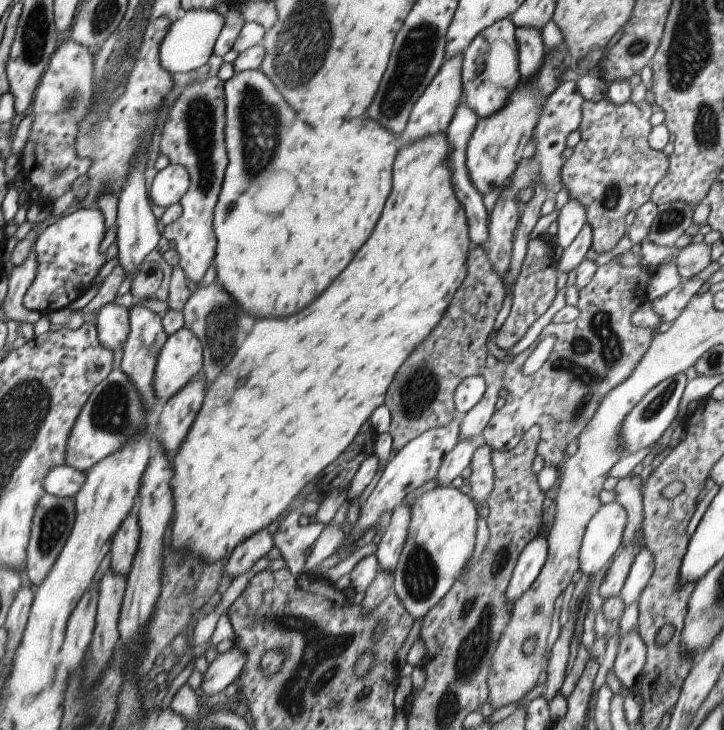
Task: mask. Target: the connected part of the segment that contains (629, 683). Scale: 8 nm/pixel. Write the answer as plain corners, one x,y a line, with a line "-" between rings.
631,630
621,638
612,674
618,684
625,689
632,689
636,679
642,674
646,660
646,647
636,630

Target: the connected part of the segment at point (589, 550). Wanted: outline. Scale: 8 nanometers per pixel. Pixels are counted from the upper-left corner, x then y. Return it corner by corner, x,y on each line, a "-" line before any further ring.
617,503
603,504
588,521
578,551
578,570
591,577
613,559
622,542
625,510

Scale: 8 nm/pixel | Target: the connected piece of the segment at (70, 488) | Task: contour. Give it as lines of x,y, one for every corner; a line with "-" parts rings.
60,465
51,468
43,478
42,488
45,493
57,497
73,497
81,487
84,474
70,468
68,465

